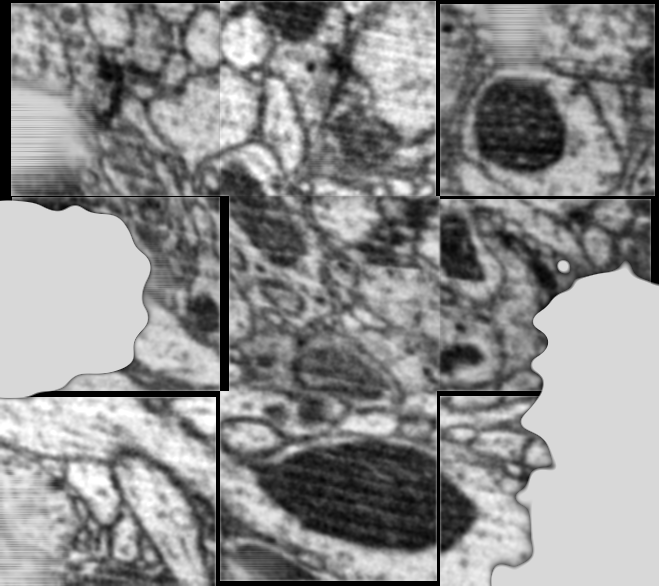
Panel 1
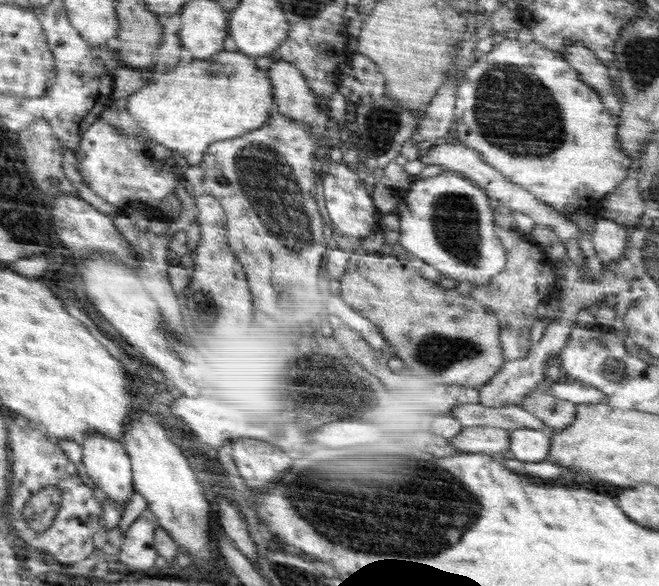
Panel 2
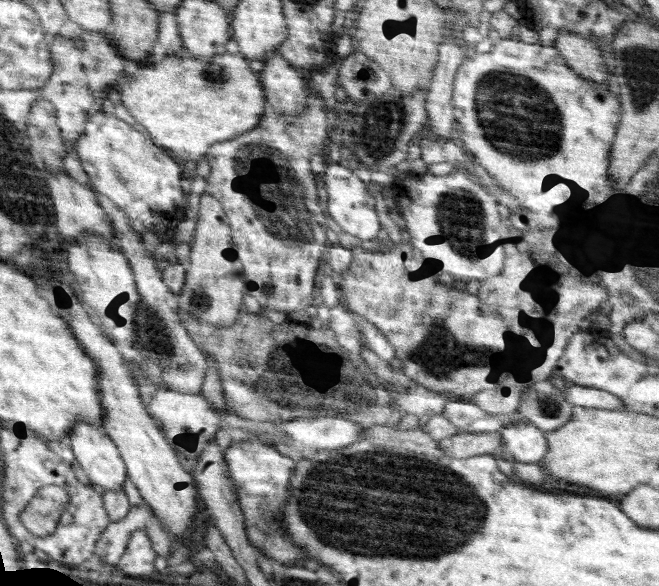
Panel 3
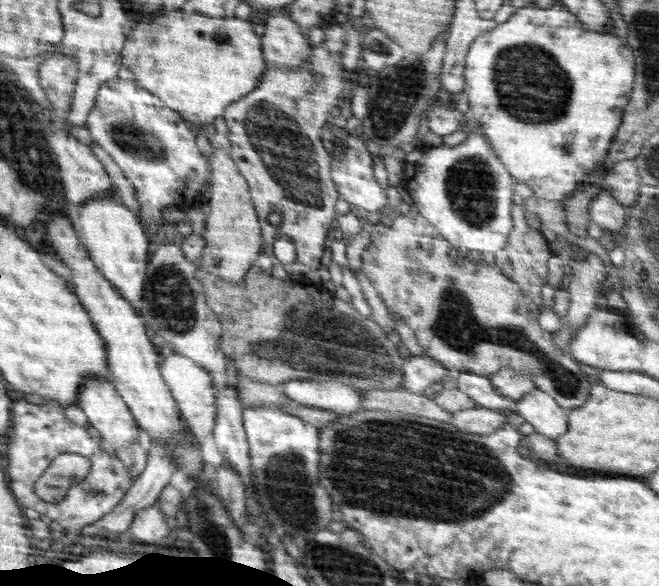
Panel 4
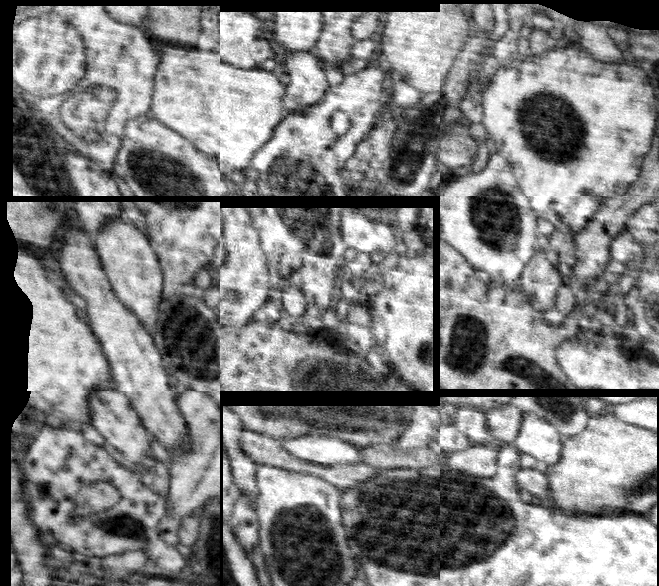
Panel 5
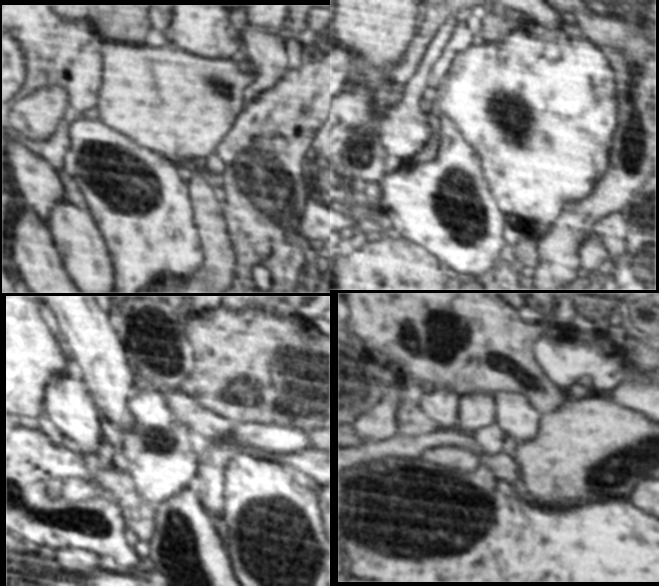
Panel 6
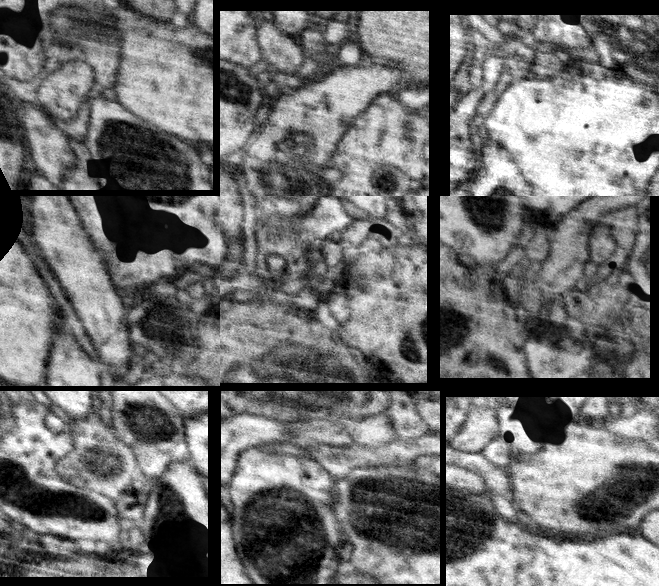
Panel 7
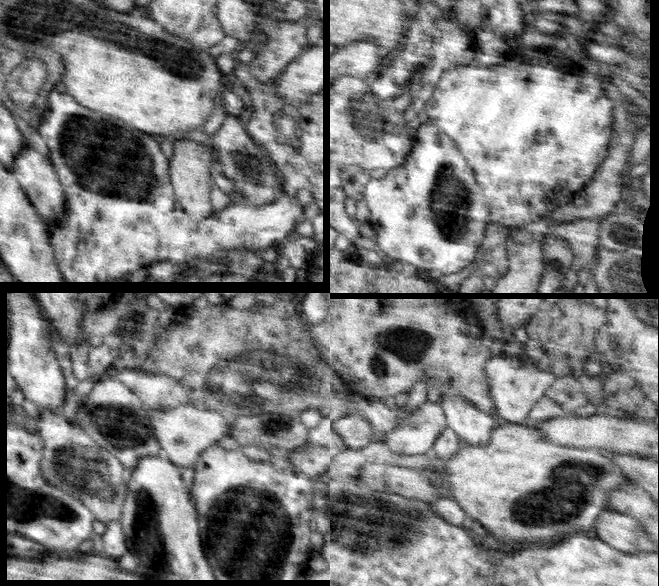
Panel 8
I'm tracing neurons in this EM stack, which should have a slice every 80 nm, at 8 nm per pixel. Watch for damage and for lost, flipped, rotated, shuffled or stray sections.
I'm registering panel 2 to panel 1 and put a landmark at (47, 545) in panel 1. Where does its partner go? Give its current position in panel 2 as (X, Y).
(63, 547)

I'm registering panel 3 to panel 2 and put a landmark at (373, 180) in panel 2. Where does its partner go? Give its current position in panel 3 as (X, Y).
(380, 180)

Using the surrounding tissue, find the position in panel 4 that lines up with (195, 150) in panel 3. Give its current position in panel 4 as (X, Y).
(208, 113)

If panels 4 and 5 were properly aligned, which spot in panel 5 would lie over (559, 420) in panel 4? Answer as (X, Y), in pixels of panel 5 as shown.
(560, 454)

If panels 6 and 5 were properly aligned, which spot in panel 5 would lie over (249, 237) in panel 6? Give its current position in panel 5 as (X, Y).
(280, 248)

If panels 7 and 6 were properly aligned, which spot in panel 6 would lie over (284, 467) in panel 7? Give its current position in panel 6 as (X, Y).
(276, 476)

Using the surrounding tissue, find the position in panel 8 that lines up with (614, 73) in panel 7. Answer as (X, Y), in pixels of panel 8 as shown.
(555, 61)

